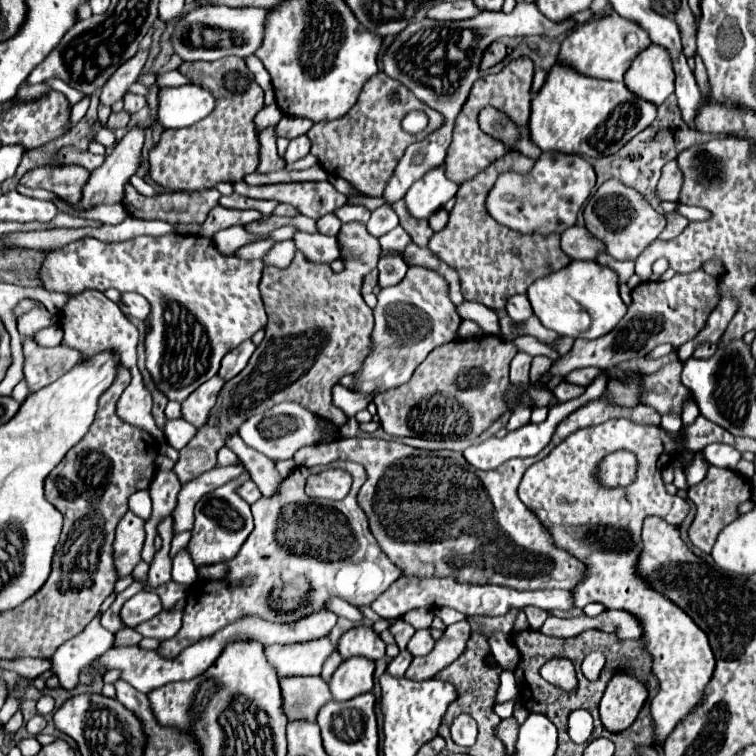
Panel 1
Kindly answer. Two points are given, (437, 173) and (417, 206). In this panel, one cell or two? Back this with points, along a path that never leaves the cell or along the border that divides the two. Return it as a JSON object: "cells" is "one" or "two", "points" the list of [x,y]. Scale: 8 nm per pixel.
{"cells":"one","points":[[428,190]]}

